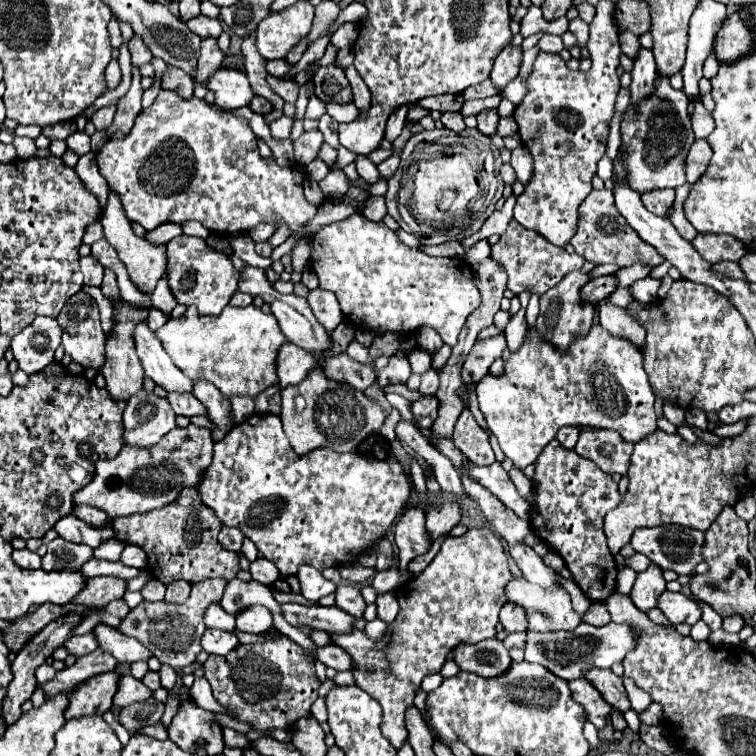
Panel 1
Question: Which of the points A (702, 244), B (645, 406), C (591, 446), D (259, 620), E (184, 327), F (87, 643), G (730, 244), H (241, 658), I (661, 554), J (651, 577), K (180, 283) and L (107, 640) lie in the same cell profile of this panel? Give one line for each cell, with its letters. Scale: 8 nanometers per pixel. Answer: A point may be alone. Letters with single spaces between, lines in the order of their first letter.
A G
B
C
D
E
F
H
I
J
K
L

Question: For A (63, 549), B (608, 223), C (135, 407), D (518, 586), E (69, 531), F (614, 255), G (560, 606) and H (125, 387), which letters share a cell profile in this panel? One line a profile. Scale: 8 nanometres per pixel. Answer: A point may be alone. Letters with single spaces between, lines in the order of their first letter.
A
B F
C
D G
E
H

